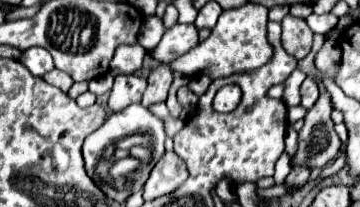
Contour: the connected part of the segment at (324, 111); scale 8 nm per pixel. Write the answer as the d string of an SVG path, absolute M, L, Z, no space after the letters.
M323 90L315 106L305 116L305 126L299 132L299 150L293 158L293 166L325 168L341 150L341 140L331 120L331 98Z

